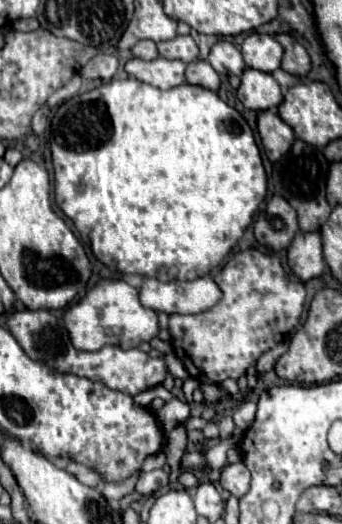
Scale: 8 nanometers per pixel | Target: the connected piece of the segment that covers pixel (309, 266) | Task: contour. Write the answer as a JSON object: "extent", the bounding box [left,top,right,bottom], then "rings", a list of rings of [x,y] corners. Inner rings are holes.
{"extent":[287,233,325,281],"rings":[[[299,233],[287,251],[287,265],[301,281],[319,277],[325,269],[319,233]]]}

